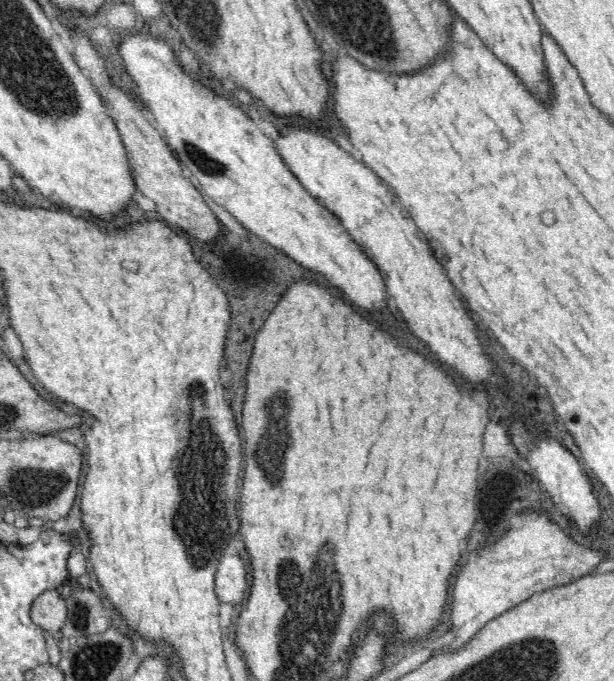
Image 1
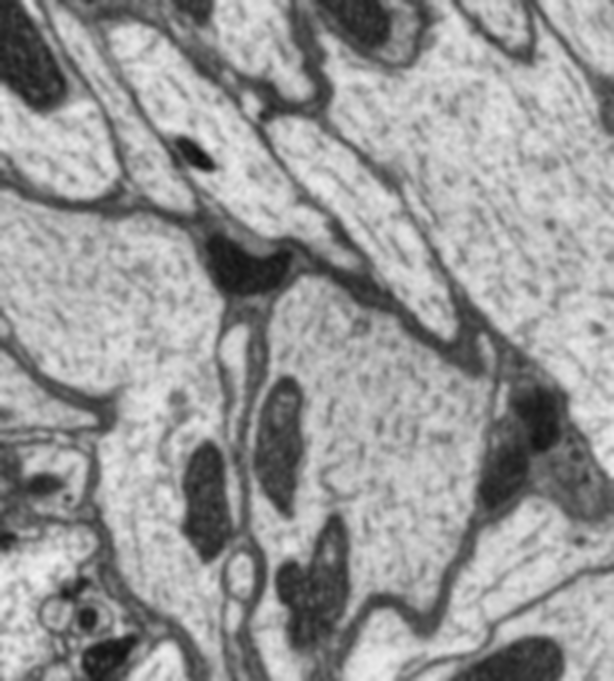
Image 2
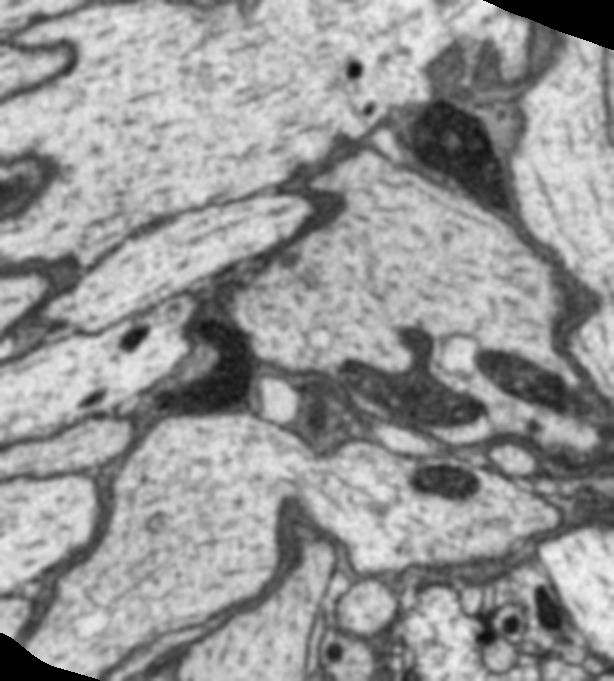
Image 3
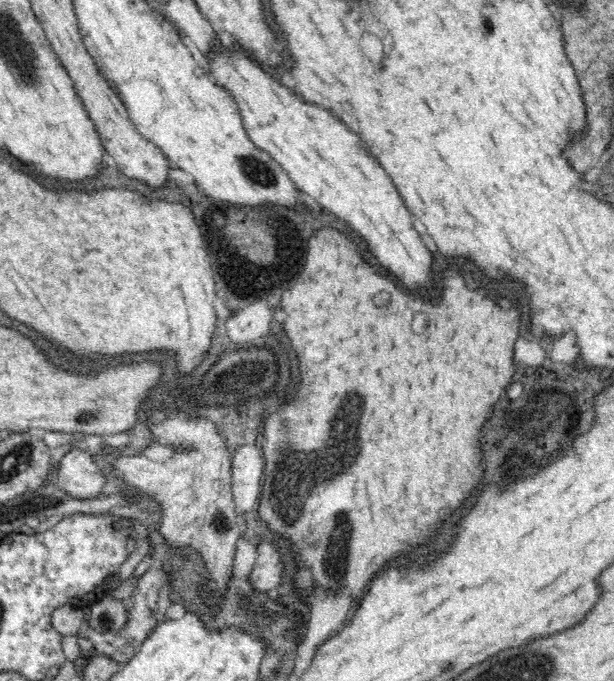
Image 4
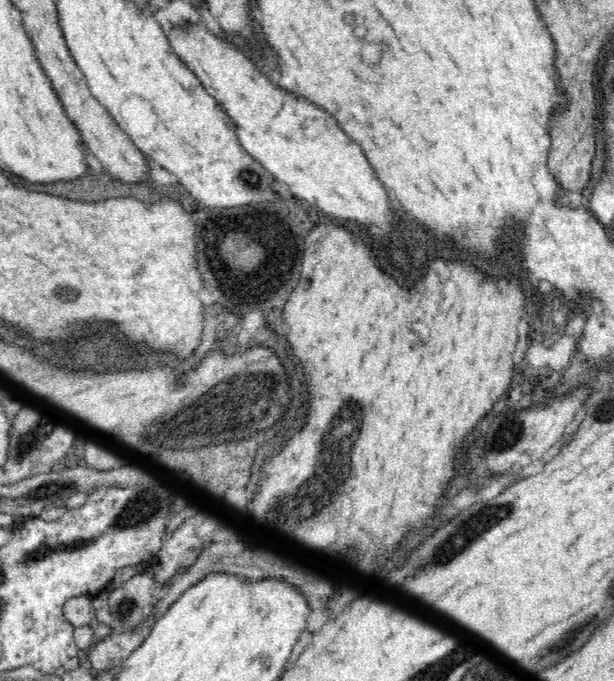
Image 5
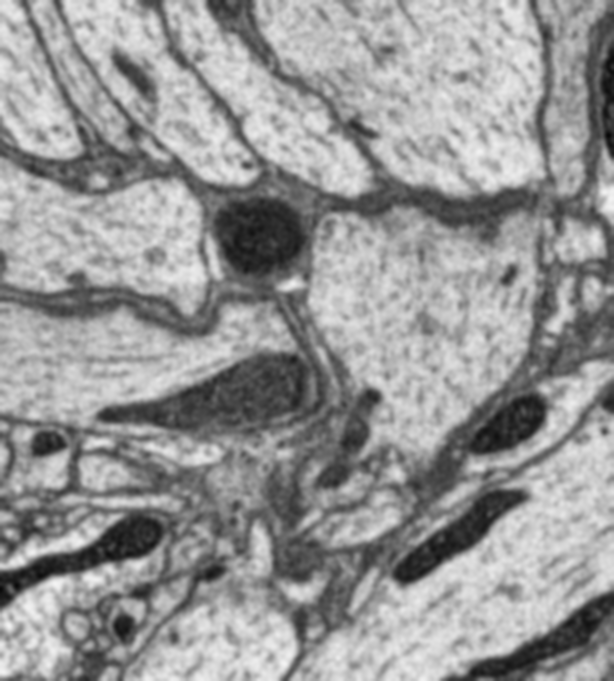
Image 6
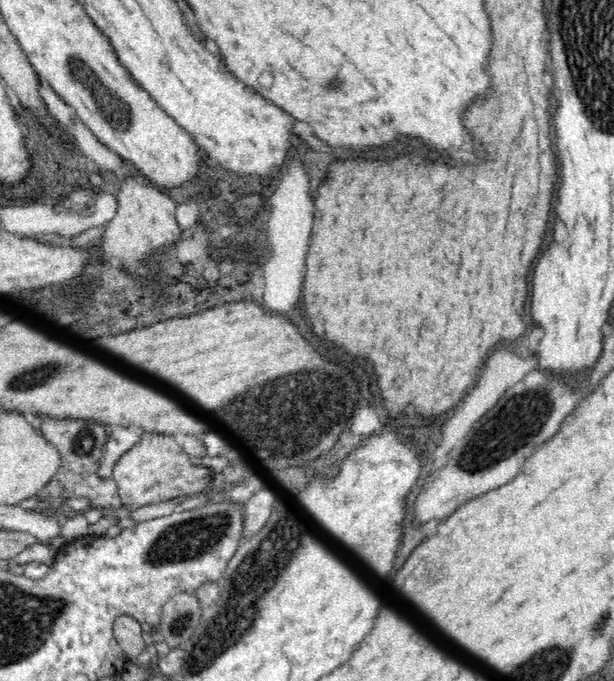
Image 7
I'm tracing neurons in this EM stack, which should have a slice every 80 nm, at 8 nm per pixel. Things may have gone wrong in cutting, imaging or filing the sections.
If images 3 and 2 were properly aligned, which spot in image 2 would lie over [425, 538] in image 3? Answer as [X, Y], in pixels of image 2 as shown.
[152, 511]

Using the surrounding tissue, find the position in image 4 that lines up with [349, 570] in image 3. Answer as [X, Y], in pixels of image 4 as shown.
[100, 448]

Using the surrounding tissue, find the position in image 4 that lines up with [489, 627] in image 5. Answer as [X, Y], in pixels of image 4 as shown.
[503, 604]

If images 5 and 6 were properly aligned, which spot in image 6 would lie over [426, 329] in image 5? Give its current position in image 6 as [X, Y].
[432, 319]

